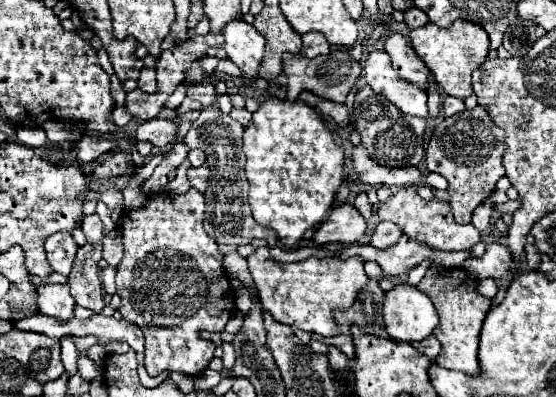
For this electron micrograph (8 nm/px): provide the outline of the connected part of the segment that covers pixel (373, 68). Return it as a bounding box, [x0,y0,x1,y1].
[362,50,428,118]

